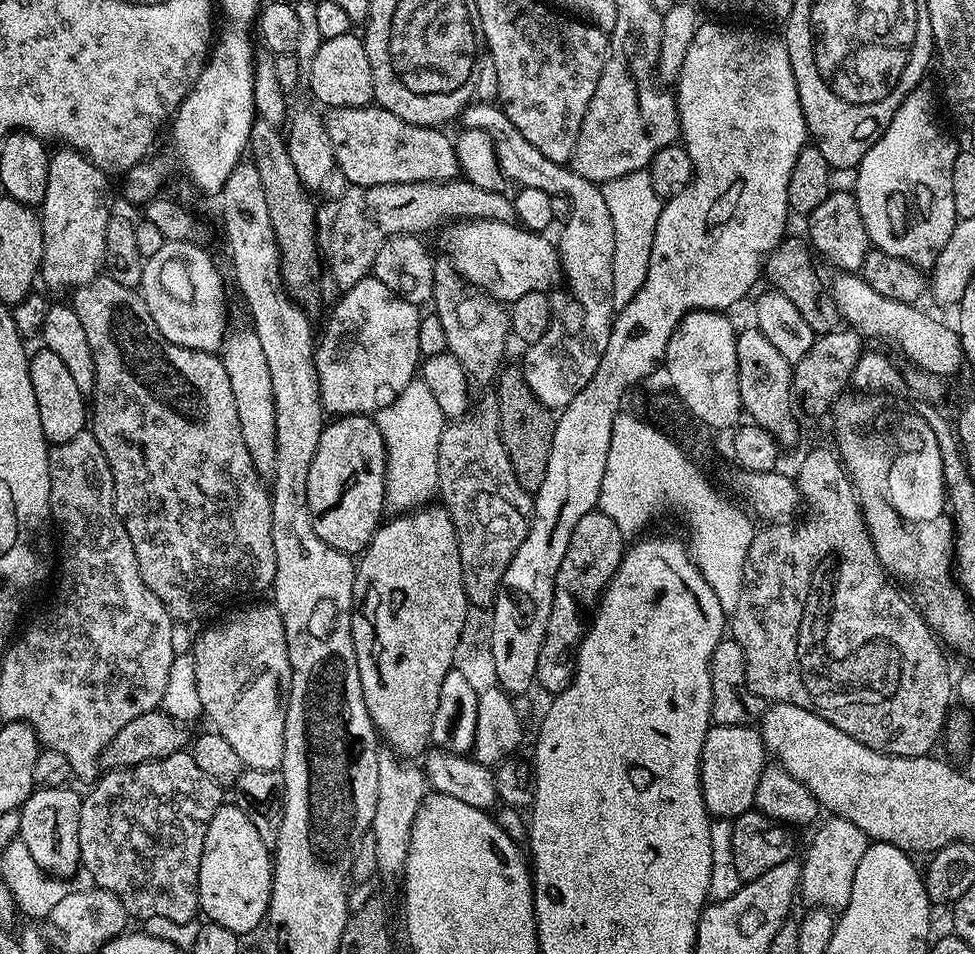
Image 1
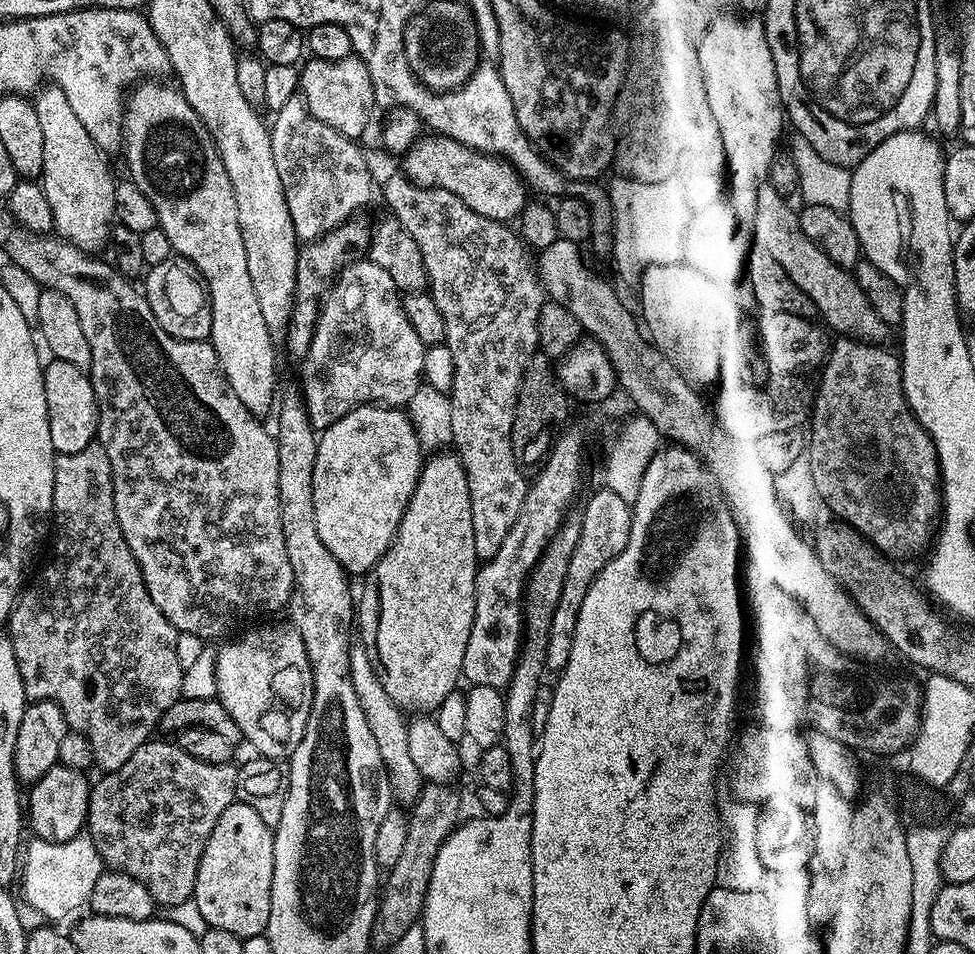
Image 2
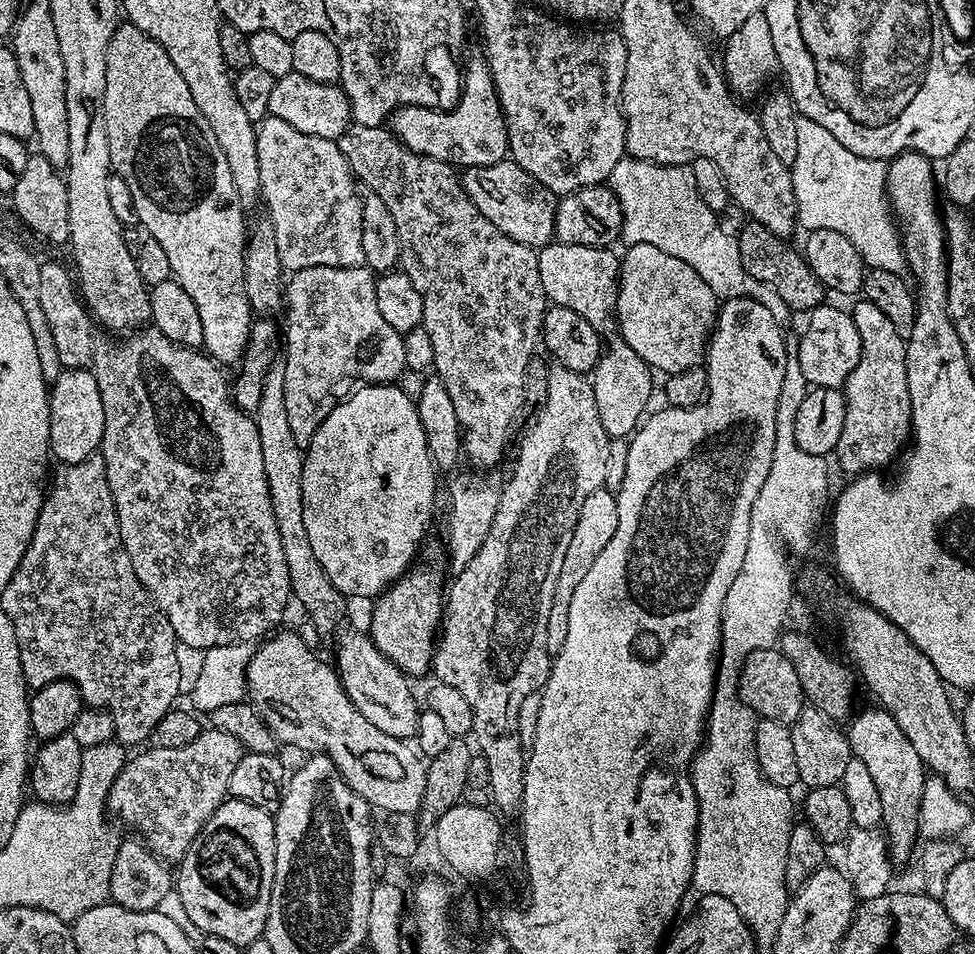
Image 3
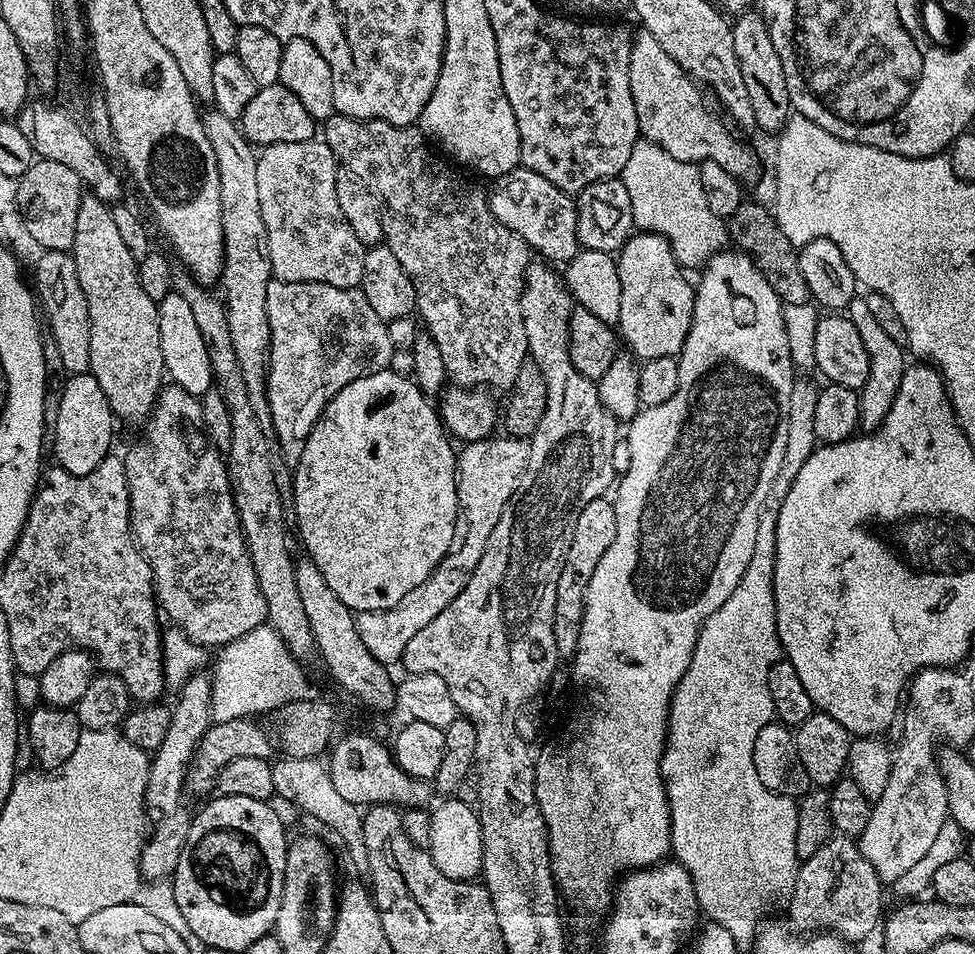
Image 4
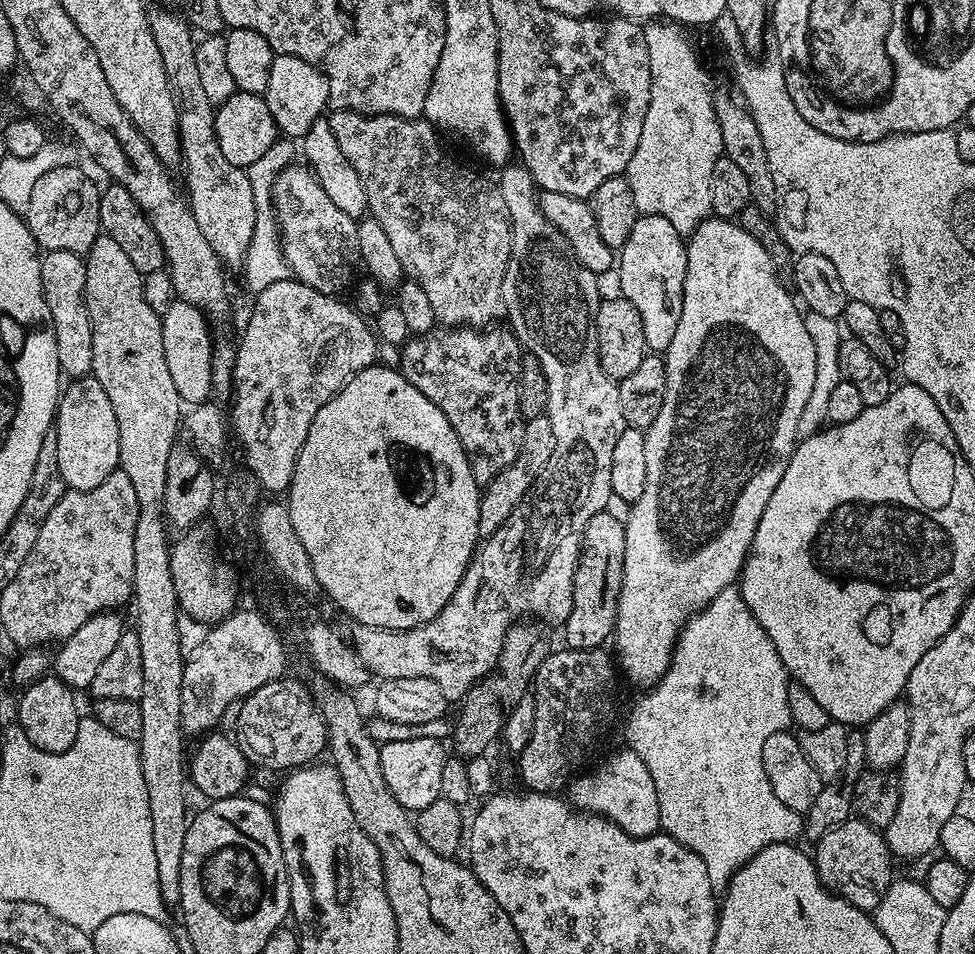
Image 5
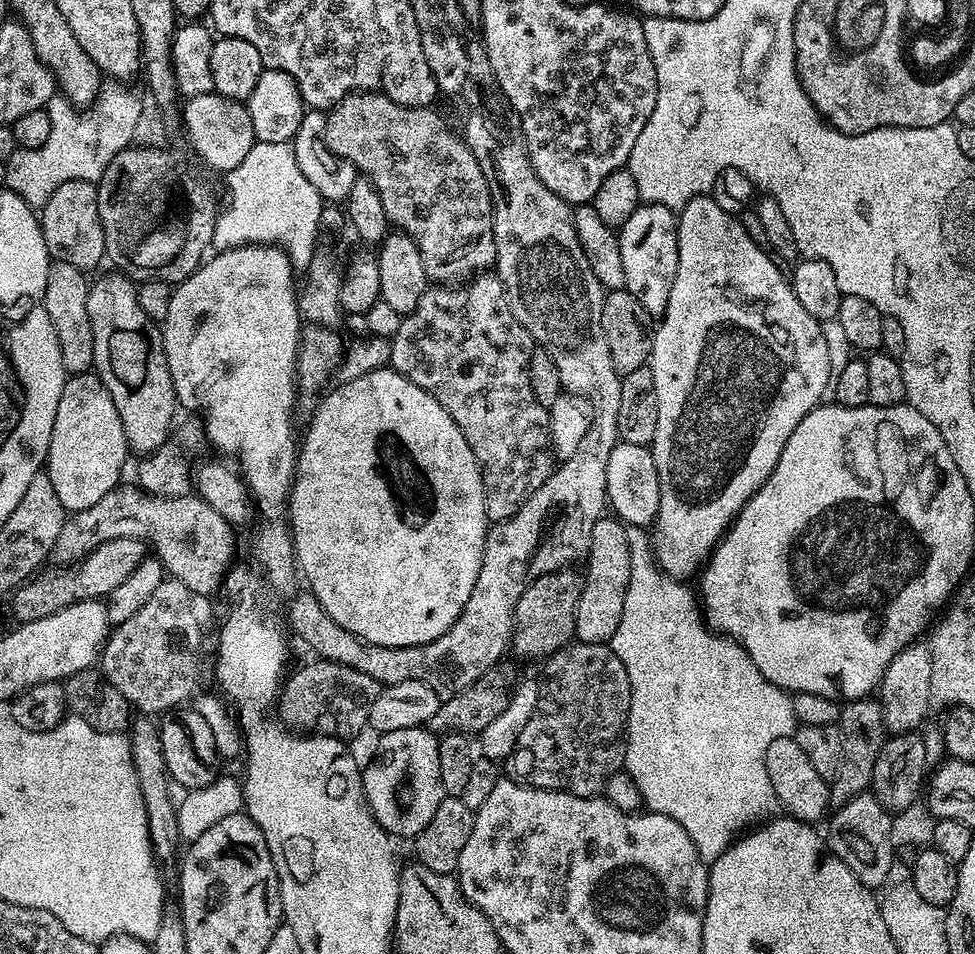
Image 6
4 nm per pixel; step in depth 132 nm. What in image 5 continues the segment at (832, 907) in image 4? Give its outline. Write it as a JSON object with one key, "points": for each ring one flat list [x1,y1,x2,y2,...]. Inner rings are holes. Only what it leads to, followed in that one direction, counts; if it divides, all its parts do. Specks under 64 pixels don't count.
{"points":[[849,818,834,826,820,840,815,841,814,859,820,881,829,892,841,896,863,912,872,914,882,902,883,895,894,881,891,864,893,857,884,841,881,829,872,827,859,818]]}

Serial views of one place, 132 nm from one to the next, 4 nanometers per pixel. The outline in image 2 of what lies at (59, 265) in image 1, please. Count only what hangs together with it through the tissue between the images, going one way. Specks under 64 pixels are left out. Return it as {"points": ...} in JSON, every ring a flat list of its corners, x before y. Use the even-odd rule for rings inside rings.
{"points":[[45,83,35,93,32,105,42,126,44,171,40,173,38,183,44,189,46,202,50,202,55,235,84,252,99,253,99,248,103,244,105,247,110,240,110,225,116,210,114,190,117,177,108,173,105,153,92,141,90,134,86,134,86,126,82,126,78,114,74,114,66,94,62,94,59,86]]}

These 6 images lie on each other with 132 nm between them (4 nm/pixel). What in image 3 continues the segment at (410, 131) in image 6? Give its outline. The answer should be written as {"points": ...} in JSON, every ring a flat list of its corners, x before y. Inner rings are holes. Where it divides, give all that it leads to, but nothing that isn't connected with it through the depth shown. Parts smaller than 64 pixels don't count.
{"points":[[353,122,340,135,338,143,355,179,361,185,364,183,363,187,367,191,378,194,378,198,382,198,382,202,386,202,386,210,390,210,390,214,394,214,394,226,398,226,398,246,400,247,399,267,408,275,410,282,414,282,414,290,418,290,418,294,422,294,424,303,422,327,426,330,426,334,430,334,430,343,434,346,435,375,439,376,441,382,446,386,446,394,450,394,450,398,454,402,454,411,458,413,458,422,462,429,463,455,473,464,473,466,471,465,473,469,492,468,504,456,504,447,507,446,508,435,512,432,512,419,519,414,520,407,525,407,524,385,528,374,528,363,537,355,536,344,538,348,542,340,546,297,542,281,539,278,537,249,528,248,522,242,514,242,514,238,502,234,502,230,498,230,498,226,494,226,494,222,490,222,490,218,483,216,478,210,478,206,474,206,474,202,470,202,461,177,453,165,422,154,414,154,387,127,371,128]]}

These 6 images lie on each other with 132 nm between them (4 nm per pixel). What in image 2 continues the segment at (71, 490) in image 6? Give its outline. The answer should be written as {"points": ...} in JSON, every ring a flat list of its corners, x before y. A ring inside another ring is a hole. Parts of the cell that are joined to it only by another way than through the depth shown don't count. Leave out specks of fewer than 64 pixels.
{"points":[[52,358,43,365,46,410,50,418,50,442,57,454,78,454,97,439,96,427,100,412,96,408,96,395,92,378,85,369,70,366,70,362]]}

